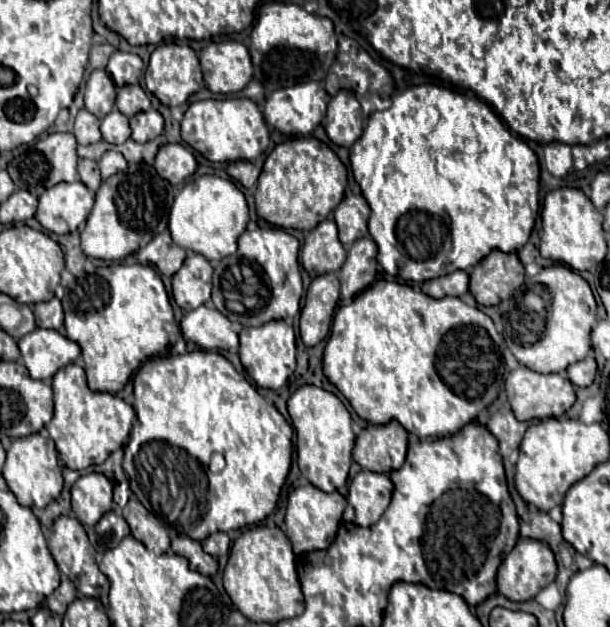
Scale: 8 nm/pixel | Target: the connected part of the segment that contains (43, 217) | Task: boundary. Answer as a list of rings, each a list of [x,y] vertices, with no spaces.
[[[59,183],[39,197],[39,223],[51,233],[71,233],[85,225],[95,197],[81,183]]]

